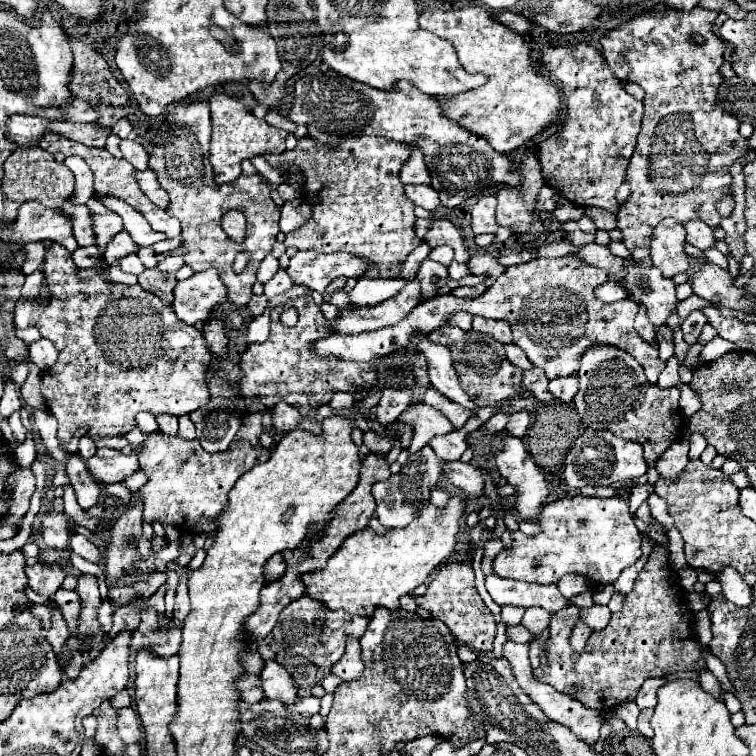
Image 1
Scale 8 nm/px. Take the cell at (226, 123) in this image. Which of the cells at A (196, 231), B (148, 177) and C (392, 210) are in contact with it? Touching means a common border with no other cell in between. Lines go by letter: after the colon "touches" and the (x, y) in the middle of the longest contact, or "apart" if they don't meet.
A: touches (208, 154)
B: apart
C: touches (275, 153)

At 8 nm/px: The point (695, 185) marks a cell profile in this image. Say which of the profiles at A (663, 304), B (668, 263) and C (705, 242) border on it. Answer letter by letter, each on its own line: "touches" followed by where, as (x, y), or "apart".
A: touches (640, 262)
B: touches (652, 235)
C: touches (701, 220)

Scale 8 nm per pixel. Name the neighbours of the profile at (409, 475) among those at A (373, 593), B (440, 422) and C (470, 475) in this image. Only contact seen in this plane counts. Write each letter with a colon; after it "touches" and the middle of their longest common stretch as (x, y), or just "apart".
A: touches (412, 518)
B: touches (420, 448)
C: touches (442, 470)

